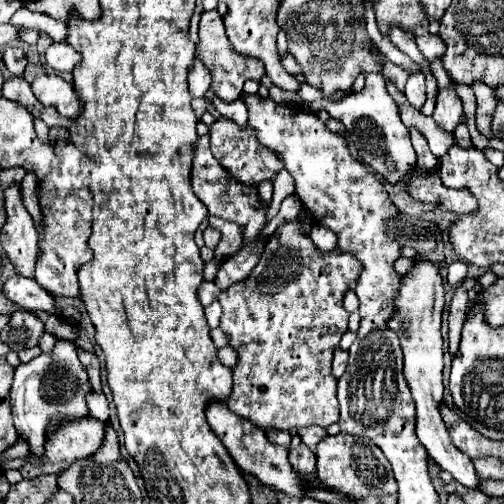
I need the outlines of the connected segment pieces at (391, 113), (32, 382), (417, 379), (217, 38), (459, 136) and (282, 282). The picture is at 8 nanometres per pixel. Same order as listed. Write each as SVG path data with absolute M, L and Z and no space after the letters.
M364 74L364 76L366 84L360 92L348 94L338 104L322 100L320 102L322 106L318 106L316 110L320 108L328 110L330 116L338 118L346 126L350 148L352 152L356 152L358 160L368 164L372 170L382 174L392 184L404 182L406 174L416 166L416 152L412 148L408 128L402 124L398 106L386 90L386 78L382 74Z
M58 340L50 354L40 354L28 364L16 368L10 402L14 414L14 426L22 438L30 442L30 452L40 456L44 452L46 422L60 418L80 418L88 414L84 396L90 392L88 376L76 356L76 346L68 340Z
M418 260L414 270L406 274L394 304L398 314L390 320L390 328L398 334L400 346L404 352L404 378L412 390L412 398L416 404L416 434L424 448L428 450L430 458L446 472L454 476L460 484L474 488L478 484L478 476L474 472L472 460L460 452L444 428L444 420L440 416L440 404L444 398L444 384L442 384L442 334L440 334L440 320L444 312L444 286L438 274L438 268L428 260Z
M218 10L202 14L202 20L200 20L200 60L202 60L202 64L206 64L206 68L212 76L210 90L206 92L206 102L210 102L210 104L216 98L222 102L234 102L242 94L246 80L260 81L266 73L264 64L260 60L248 61L248 56L240 56L232 48L232 44L228 44L228 36L224 32L224 20L218 14Z
M462 116L462 122L456 126L454 130L456 140L460 142L460 148L470 148L470 132L468 132L468 124L466 124L466 116Z
M292 220L286 222L284 226L278 226L276 232L270 236L270 240L266 242L260 262L256 264L256 268L252 270L250 278L246 278L244 282L230 286L228 292L222 292L218 296L218 302L222 304L222 318L220 318L220 330L230 338L230 348L238 354L238 364L232 368L234 374L234 388L228 400L228 408L230 412L238 414L244 420L250 420L252 424L256 424L260 430L268 430L268 428L276 428L276 430L290 430L290 428L302 428L302 426L322 426L328 428L332 424L338 422L340 414L338 414L338 400L336 400L336 378L332 376L332 354L338 348L338 342L342 338L342 334L348 330L348 312L344 308L344 294L348 292L348 284L356 282L360 278L360 262L354 256L348 256L348 252L320 252L314 242L310 240L310 236L306 236L302 232L302 222L300 220Z

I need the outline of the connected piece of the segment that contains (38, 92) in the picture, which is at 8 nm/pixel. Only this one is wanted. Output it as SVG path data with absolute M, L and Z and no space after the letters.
M40 74L32 82L32 92L44 106L54 106L64 118L76 118L80 114L80 102L72 84L56 74Z

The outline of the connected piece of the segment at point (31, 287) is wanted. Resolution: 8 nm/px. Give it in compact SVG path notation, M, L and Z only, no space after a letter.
M12 276L10 280L6 280L2 292L20 308L24 310L46 310L46 312L54 312L54 300L48 292L44 292L44 288L40 288L40 284L36 284L36 280L26 278L26 276Z

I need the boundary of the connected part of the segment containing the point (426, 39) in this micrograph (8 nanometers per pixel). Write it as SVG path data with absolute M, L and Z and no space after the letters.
M426 32L426 34L422 34L422 36L416 38L416 44L418 44L420 52L422 52L430 62L434 62L434 60L440 60L440 62L442 62L446 48L444 48L444 40L440 40L438 34Z

